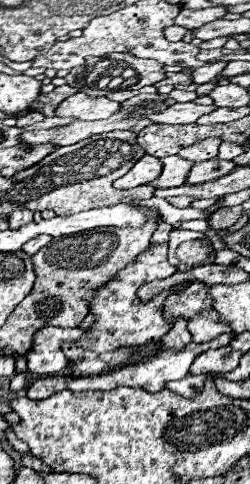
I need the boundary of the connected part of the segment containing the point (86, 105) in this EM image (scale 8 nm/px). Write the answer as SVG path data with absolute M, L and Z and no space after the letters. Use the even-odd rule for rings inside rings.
M77 92L57 106L55 116L75 118L75 120L103 120L103 118L109 118L111 114L115 114L117 110L119 110L119 104L111 102L105 96L91 98L83 92Z

